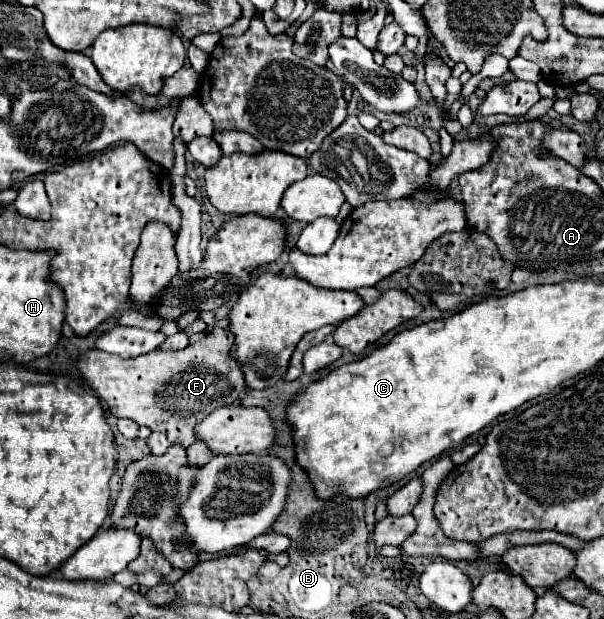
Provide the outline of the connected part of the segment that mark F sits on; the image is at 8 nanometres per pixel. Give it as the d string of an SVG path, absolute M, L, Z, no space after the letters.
M214 327L198 343L182 351L156 349L134 359L120 359L94 349L80 357L78 369L116 417L128 417L152 431L164 431L170 443L180 441L186 449L194 447L194 459L190 463L204 465L214 453L208 453L208 447L196 439L196 423L216 407L236 403L240 391L246 387L240 365L230 357L232 343L234 335L230 331Z

